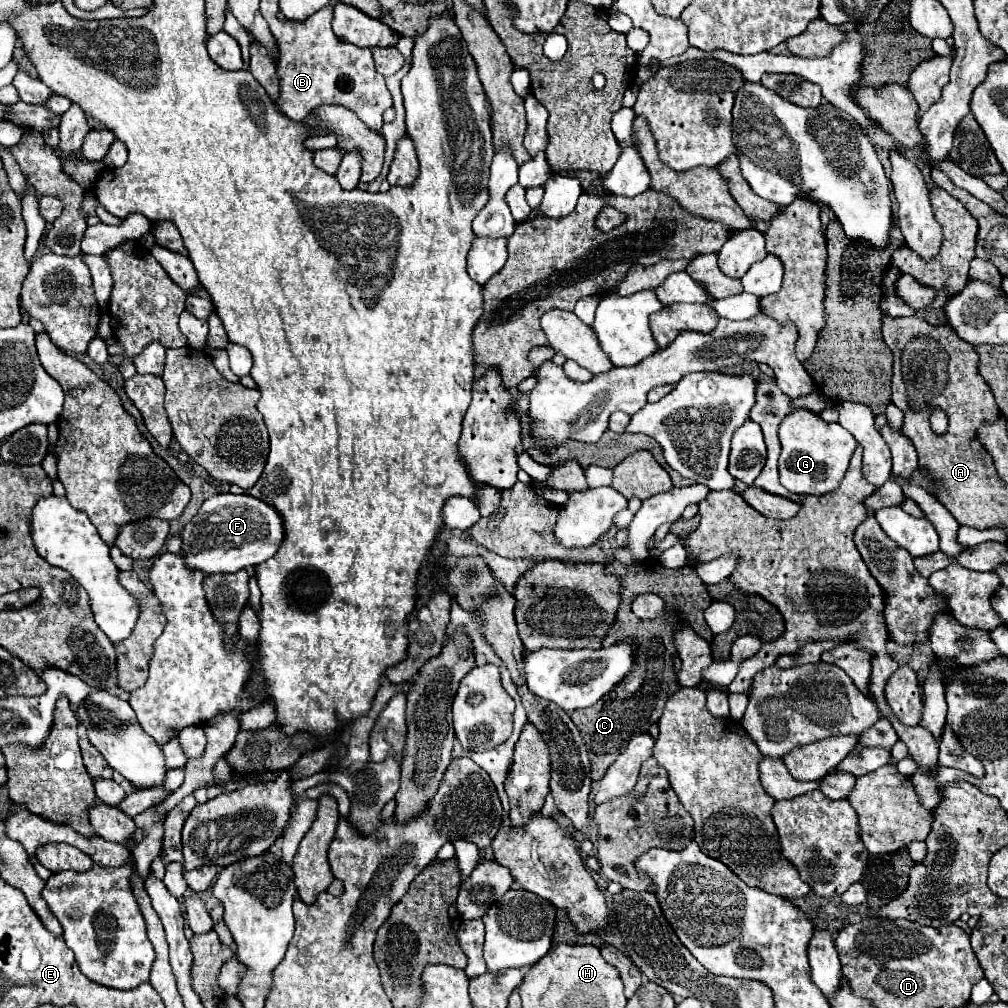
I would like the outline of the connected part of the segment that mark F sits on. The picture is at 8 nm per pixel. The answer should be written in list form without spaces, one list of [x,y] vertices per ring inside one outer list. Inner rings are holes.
[[[216,494],[200,506],[180,536],[180,552],[188,570],[200,570],[204,574],[230,574],[272,558],[284,540],[284,528],[280,514],[276,514],[272,506],[266,506],[248,494]]]

